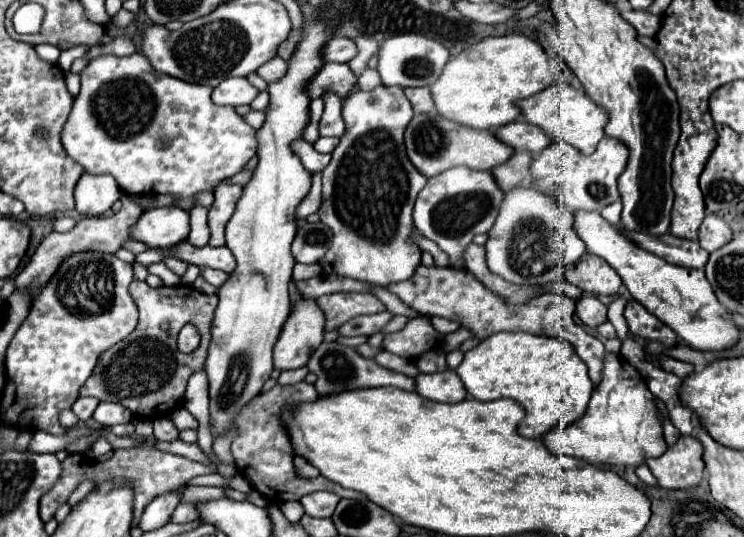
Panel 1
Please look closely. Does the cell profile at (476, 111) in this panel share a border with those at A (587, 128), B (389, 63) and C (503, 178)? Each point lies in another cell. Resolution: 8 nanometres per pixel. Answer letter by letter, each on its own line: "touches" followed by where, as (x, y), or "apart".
A: touches (529, 97)
B: touches (438, 77)
C: apart

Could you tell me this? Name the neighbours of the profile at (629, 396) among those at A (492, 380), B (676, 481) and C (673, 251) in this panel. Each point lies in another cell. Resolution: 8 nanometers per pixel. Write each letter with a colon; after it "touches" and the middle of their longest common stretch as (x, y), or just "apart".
A: touches (576, 419)
B: touches (657, 456)
C: apart

